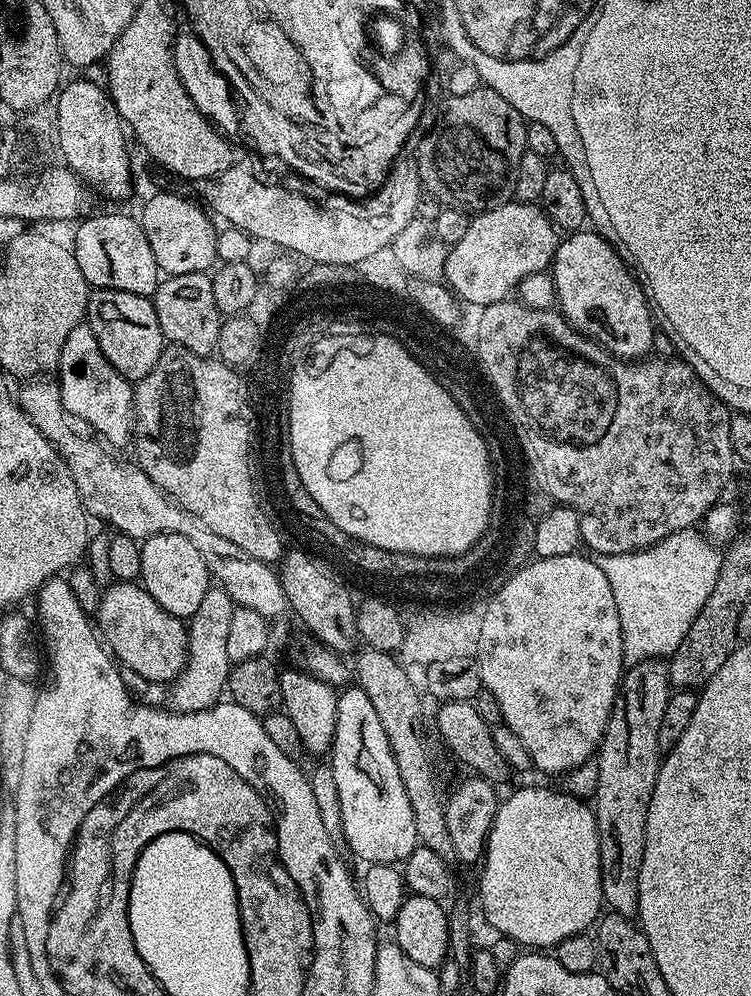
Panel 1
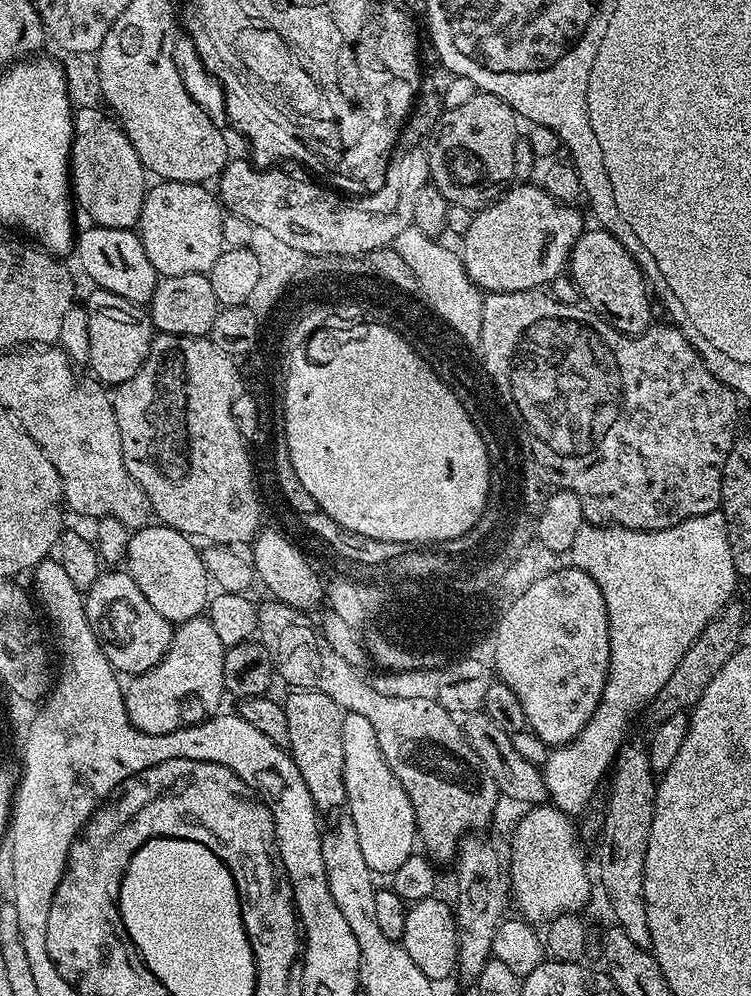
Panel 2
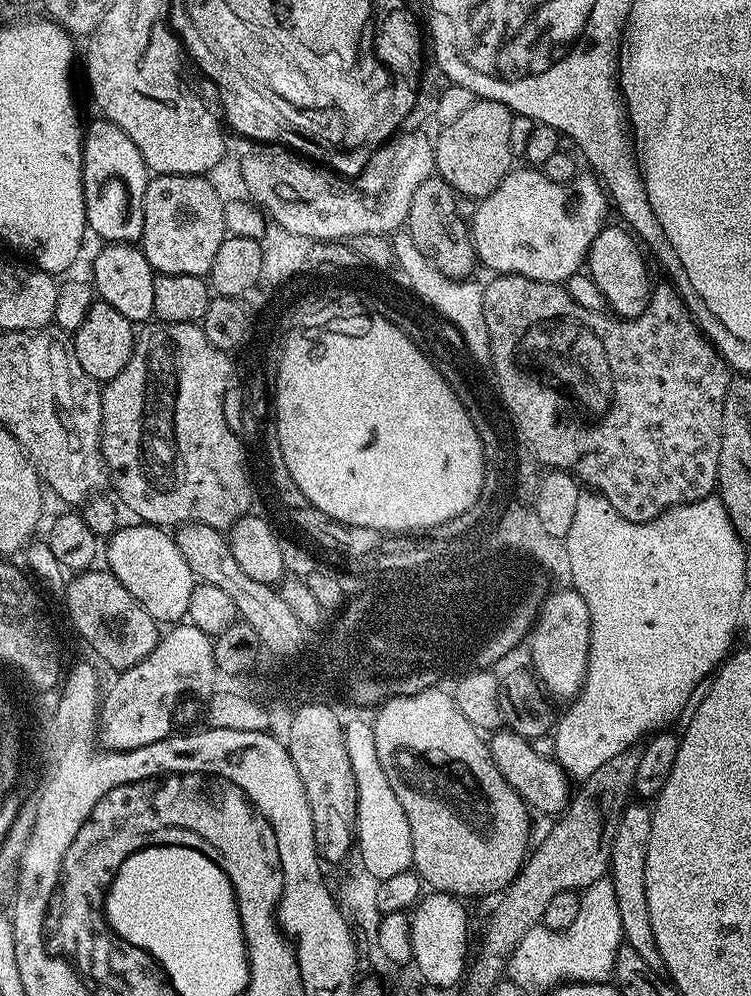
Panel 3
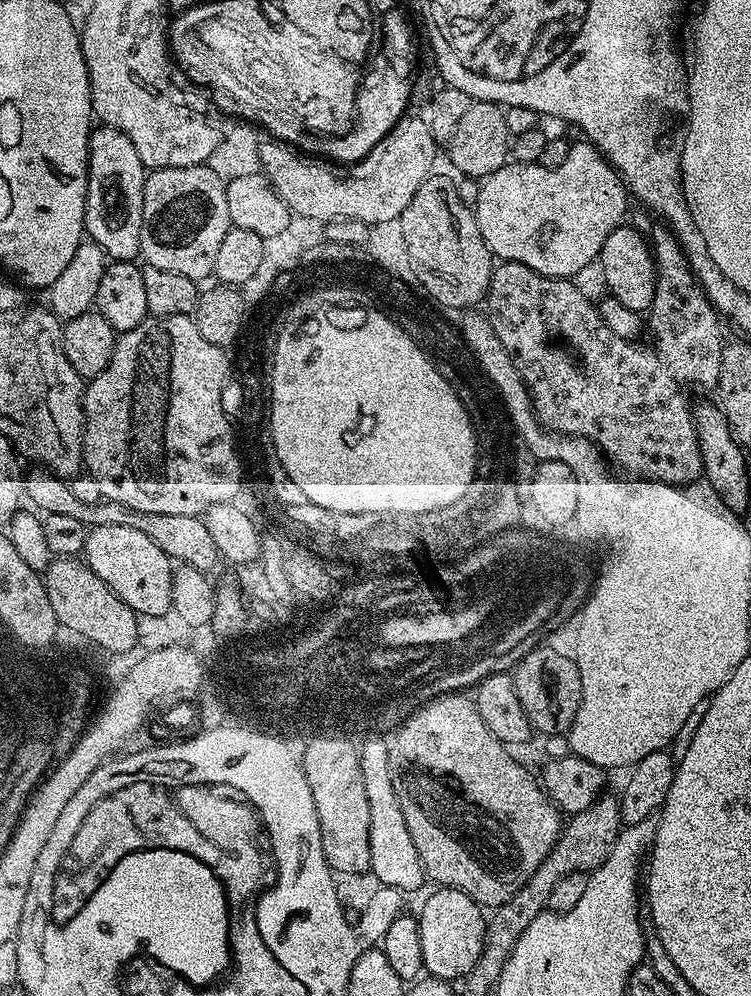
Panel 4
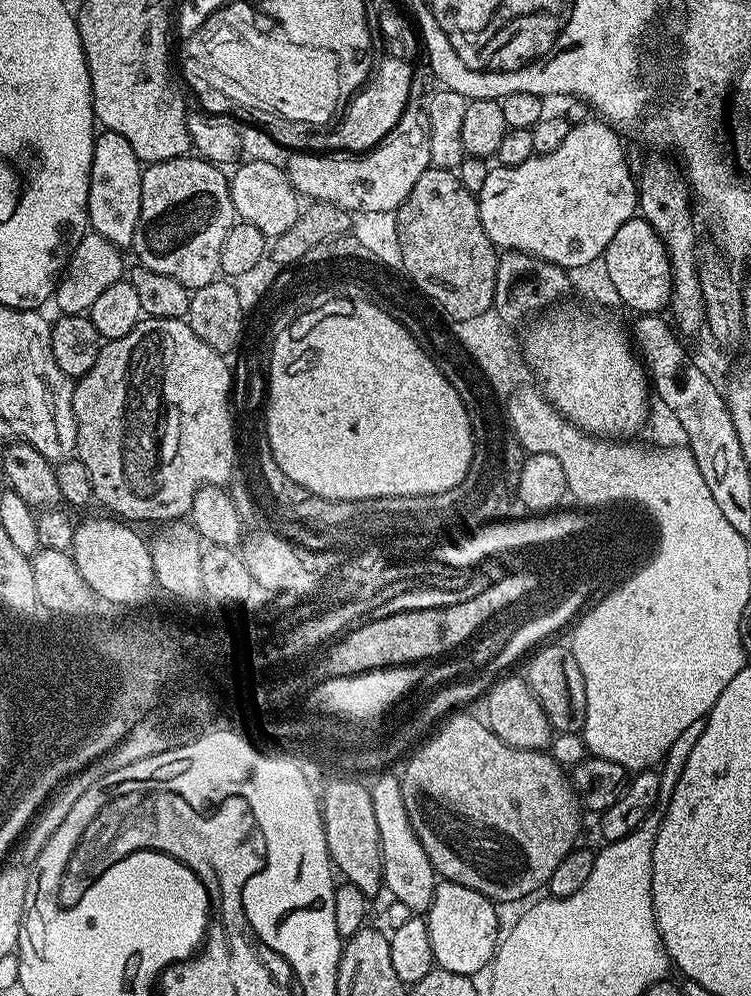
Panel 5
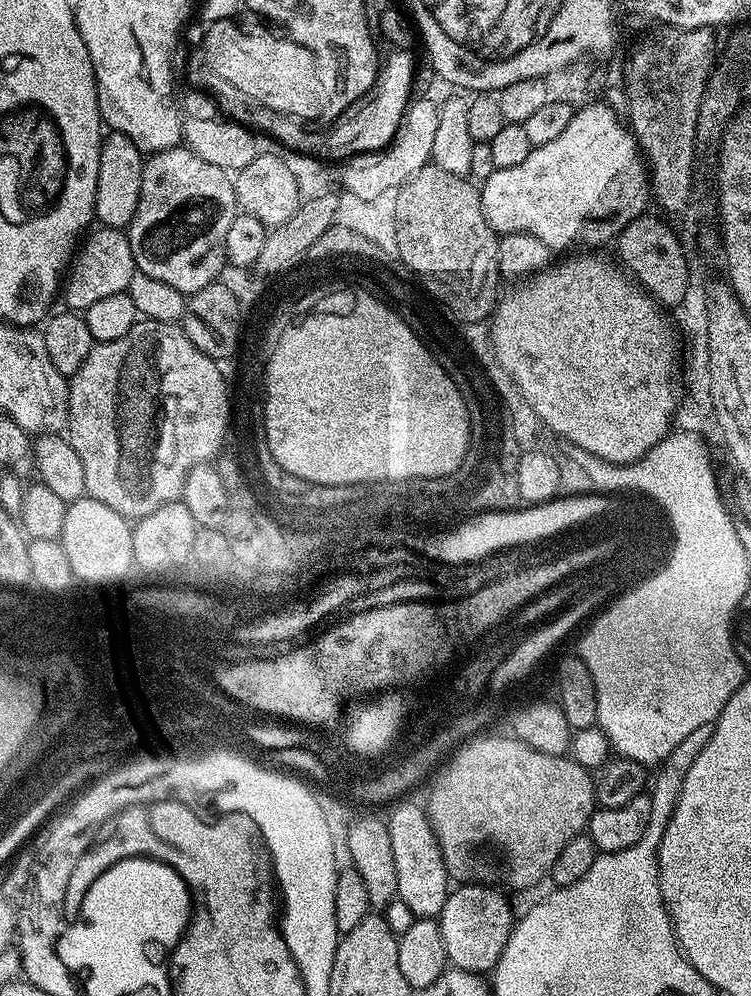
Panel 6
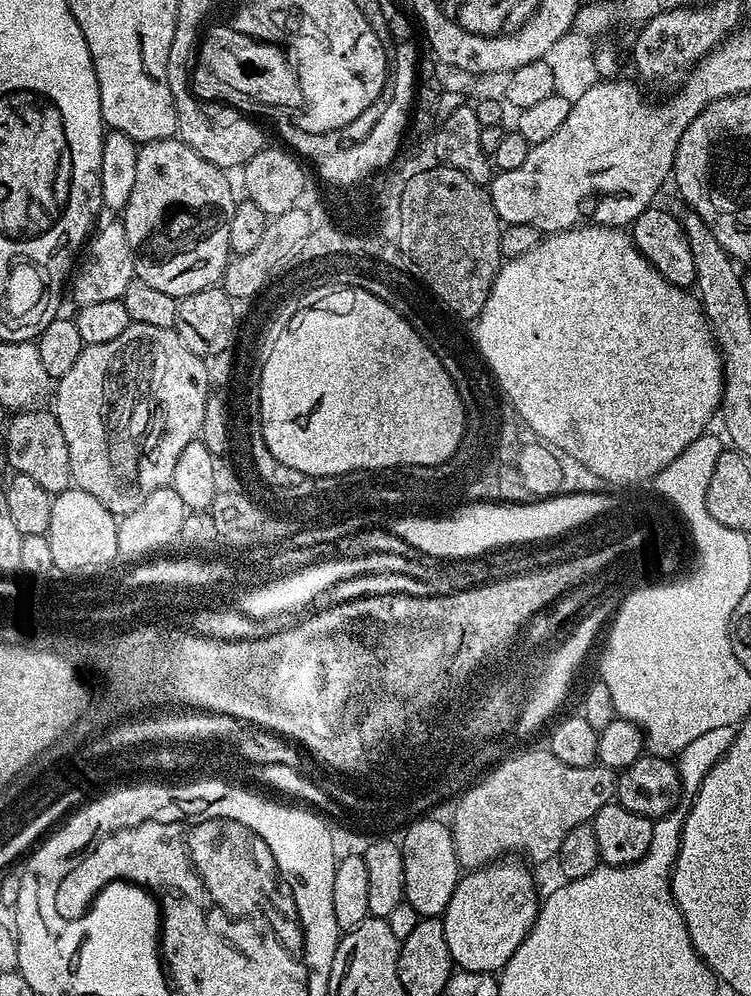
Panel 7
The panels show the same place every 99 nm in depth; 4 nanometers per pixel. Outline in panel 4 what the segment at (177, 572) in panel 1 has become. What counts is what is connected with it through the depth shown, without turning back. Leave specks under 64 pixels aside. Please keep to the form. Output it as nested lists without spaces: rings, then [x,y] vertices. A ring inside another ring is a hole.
[[[98,526],[89,531],[82,556],[88,568],[141,617],[172,610],[173,561],[146,534],[130,530],[130,526]]]

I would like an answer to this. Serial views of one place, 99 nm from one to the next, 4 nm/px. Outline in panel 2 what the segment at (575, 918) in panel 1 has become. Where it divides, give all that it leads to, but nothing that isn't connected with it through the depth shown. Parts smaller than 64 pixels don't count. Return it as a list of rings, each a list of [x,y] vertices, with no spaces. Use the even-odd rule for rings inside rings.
[[[532,806],[520,820],[516,828],[516,837],[512,840],[512,861],[507,861],[506,876],[510,881],[510,900],[516,903],[521,917],[533,926],[543,925],[549,920],[558,918],[567,912],[579,913],[590,892],[590,882],[584,860],[584,852],[580,849],[580,840],[576,837],[573,817],[562,810],[551,806]]]

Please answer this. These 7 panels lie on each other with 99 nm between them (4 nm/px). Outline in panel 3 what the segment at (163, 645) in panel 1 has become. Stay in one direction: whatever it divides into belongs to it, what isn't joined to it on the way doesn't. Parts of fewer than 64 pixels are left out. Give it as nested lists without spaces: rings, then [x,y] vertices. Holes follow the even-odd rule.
[[[89,570],[71,577],[64,592],[64,604],[76,632],[96,651],[100,660],[105,660],[115,670],[123,670],[142,662],[150,650],[160,641],[162,632],[154,618],[146,614],[142,602],[114,578],[107,570]]]

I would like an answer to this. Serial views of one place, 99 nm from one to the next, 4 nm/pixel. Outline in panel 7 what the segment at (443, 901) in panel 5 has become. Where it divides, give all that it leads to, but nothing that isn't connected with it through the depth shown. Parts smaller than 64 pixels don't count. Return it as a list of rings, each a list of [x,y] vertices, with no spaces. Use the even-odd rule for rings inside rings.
[[[493,862],[484,867],[461,875],[454,890],[454,898],[450,898],[450,906],[446,906],[442,917],[446,930],[446,946],[450,946],[453,965],[465,972],[499,973],[510,962],[514,950],[522,946],[526,934],[536,921],[536,913],[540,911],[541,901],[536,900],[536,884],[532,876],[520,864],[504,864]]]

